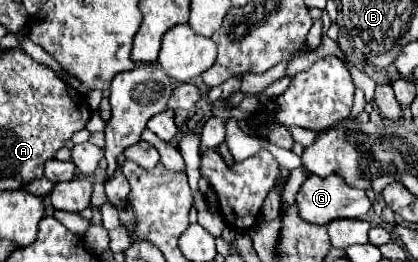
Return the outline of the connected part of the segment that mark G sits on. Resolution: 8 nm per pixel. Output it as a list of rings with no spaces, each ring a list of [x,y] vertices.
[[[309,176],[303,186],[297,192],[297,200],[295,200],[299,218],[303,218],[309,224],[319,224],[319,226],[327,226],[329,222],[337,220],[337,218],[353,218],[359,220],[361,216],[365,216],[371,210],[371,202],[367,198],[367,194],[363,190],[351,188],[345,184],[345,180],[341,176],[327,176],[327,178],[319,178],[319,176]]]

